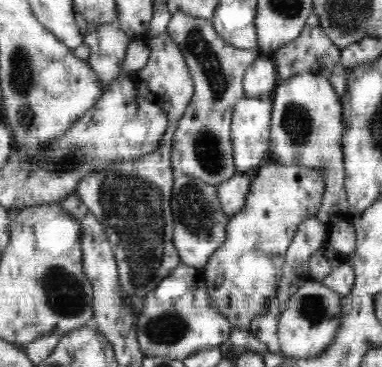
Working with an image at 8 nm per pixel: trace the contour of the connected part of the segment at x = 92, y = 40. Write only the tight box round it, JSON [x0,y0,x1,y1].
[83,23,131,90]

